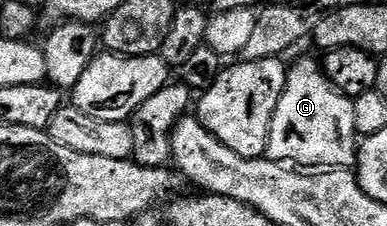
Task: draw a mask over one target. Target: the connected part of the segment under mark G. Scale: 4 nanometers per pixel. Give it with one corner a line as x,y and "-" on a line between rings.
304,57
301,61
291,62
288,82
282,91
282,99
274,111
270,127
267,156
273,161
291,163
296,167
352,167
358,152
358,134
354,127
353,98
333,89
332,84
322,72
319,60

